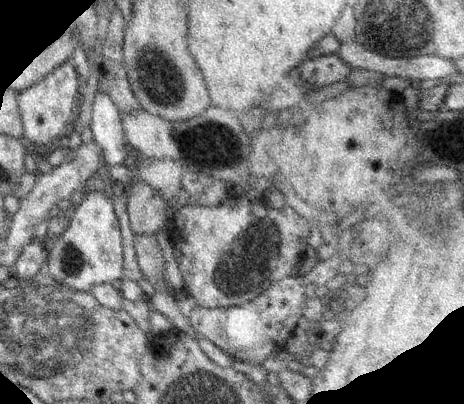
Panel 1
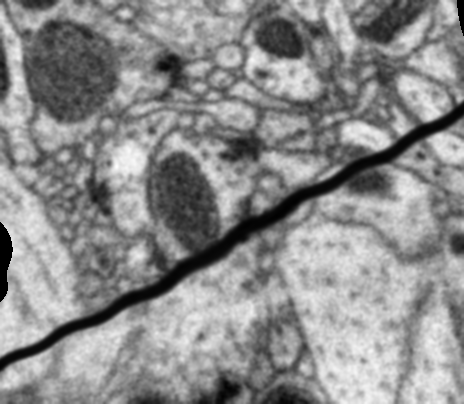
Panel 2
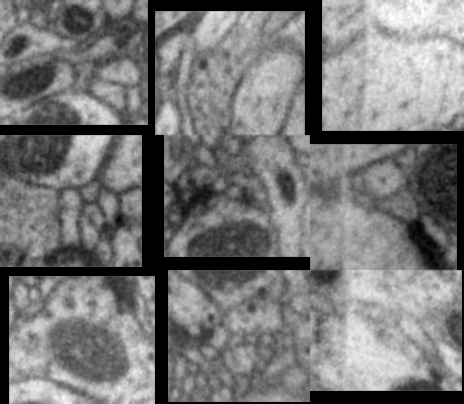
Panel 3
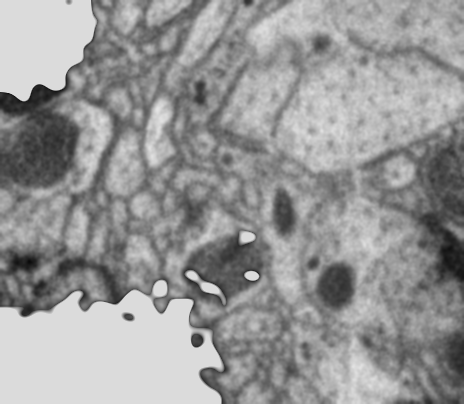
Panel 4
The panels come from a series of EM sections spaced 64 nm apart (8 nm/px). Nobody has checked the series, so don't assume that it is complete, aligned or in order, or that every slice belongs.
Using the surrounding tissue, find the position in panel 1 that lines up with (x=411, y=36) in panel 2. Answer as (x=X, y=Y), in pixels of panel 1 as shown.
(x=0, y=146)

